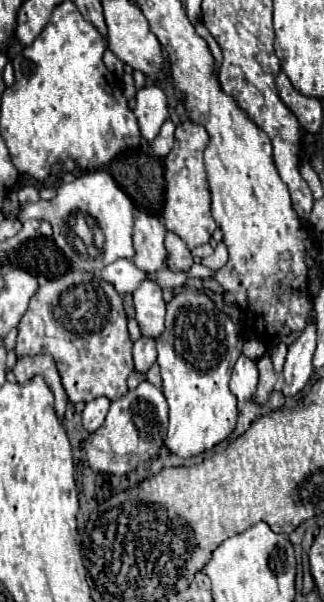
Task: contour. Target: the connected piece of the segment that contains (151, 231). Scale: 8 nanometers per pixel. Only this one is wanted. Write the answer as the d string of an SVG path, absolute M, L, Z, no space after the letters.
M136 213L134 219L134 249L136 255L132 257L134 265L142 271L156 271L166 261L166 247L164 247L164 233L166 227L148 213Z

